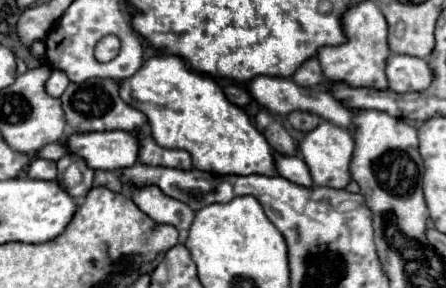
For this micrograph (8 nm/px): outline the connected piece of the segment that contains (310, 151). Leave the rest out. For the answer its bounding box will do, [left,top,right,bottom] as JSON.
[298,122,354,190]

